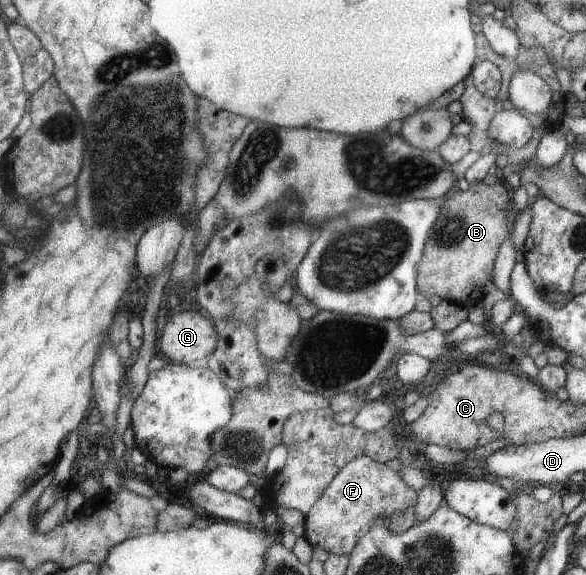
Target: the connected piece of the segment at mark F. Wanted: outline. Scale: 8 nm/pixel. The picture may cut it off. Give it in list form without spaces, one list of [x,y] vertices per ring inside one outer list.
[[[359,456],[335,475],[323,494],[312,504],[311,510],[305,514],[303,537],[311,547],[322,548],[330,555],[348,557],[378,517],[388,519],[395,511],[414,507],[417,502],[418,492],[402,481],[400,473],[370,457]]]

